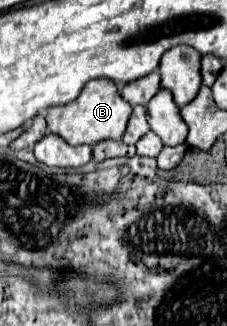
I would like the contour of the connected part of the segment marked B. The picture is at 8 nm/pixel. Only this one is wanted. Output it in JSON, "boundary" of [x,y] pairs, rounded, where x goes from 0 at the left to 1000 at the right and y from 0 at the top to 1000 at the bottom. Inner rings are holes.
{"boundary":[[[405,245],[396,258],[379,258],[379,270],[361,276],[361,294],[344,294],[344,307],[282,319],[282,325],[211,331],[203,374],[211,374],[220,405],[256,411],[291,436],[414,448],[423,436],[467,429],[467,423],[529,429],[555,399],[573,344],[581,344],[581,325],[529,294],[511,258],[493,258],[485,245]]]}

